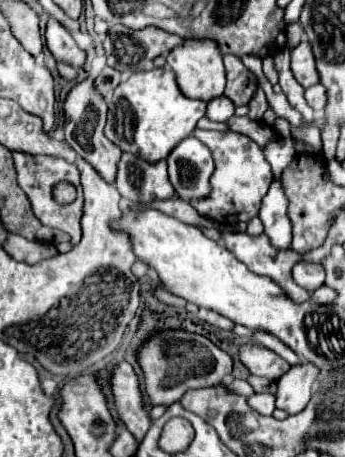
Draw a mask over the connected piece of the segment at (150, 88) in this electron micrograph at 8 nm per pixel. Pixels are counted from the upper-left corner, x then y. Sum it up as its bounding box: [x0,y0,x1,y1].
[104,68,206,164]

